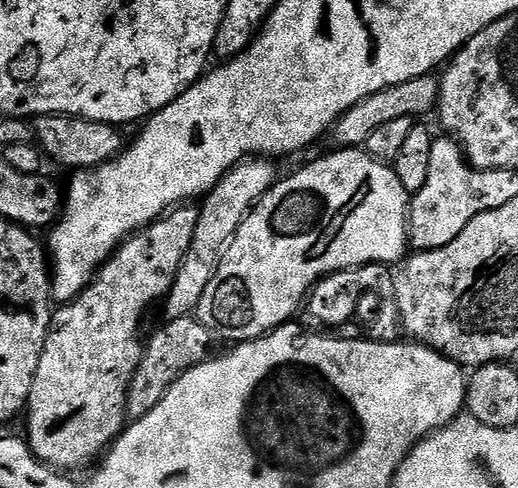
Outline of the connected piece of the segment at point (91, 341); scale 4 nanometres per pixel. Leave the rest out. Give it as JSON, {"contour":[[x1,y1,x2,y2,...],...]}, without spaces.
{"contour":[[180,206,169,211,160,217,159,220,149,224,147,228,129,235,124,243,108,257,105,264,100,265,100,271,92,278,91,284,71,302,64,302,53,311,52,327,46,338,46,346,42,346,42,358,38,358,38,374,34,374,34,386,30,386,30,394,26,405,26,417,28,416,28,436,26,443,36,457,49,468,57,470,72,470,68,468,84,468,92,459,95,461,115,441,116,437,124,431,126,427,126,413,128,411,128,388,132,385,132,379,136,373,136,368,140,365,140,360,144,357,145,345,140,344,140,319,144,316,144,311,151,306,155,300,163,301,168,292,174,286,176,272,182,266,186,252,190,249,191,238,194,237,195,226,198,224,199,214,195,207]]}

